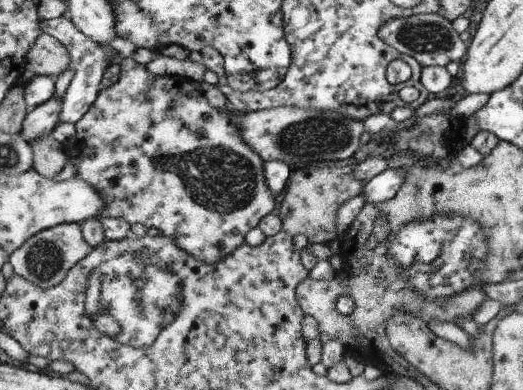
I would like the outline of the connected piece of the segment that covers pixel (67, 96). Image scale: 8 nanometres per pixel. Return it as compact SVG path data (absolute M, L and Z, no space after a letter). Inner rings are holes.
M68 16L55 19L44 19L43 30L46 34L56 37L67 49L70 54L70 68L74 69L74 77L70 82L65 94L61 98L62 106L60 111L60 123L76 124L80 120L98 96L98 92L106 83L102 75L106 69L112 68L112 58L128 58L137 50L130 40L116 39L112 42L98 44L92 38L80 32Z

